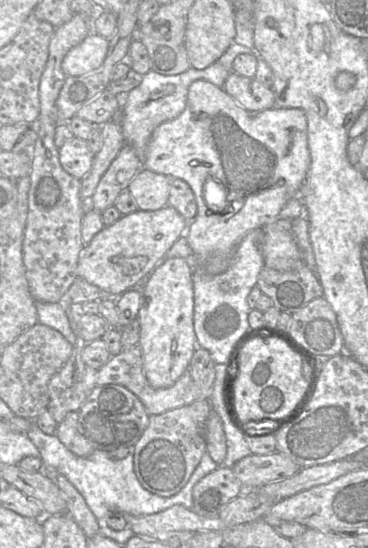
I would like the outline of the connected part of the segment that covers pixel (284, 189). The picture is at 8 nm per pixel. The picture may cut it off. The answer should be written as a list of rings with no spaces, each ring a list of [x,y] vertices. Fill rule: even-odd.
[[[196,80],[189,86],[182,113],[155,128],[142,168],[182,179],[191,188],[197,213],[188,222],[184,235],[193,251],[191,262],[195,269],[199,268],[210,275],[225,272],[241,239],[251,230],[272,223],[289,199],[300,196],[300,189],[311,162],[307,127],[307,118],[302,109],[272,107],[261,111],[248,111],[228,95],[223,87],[205,80]],[[208,178],[222,183],[227,191],[227,207],[221,213],[211,212],[204,201],[203,186]]]

